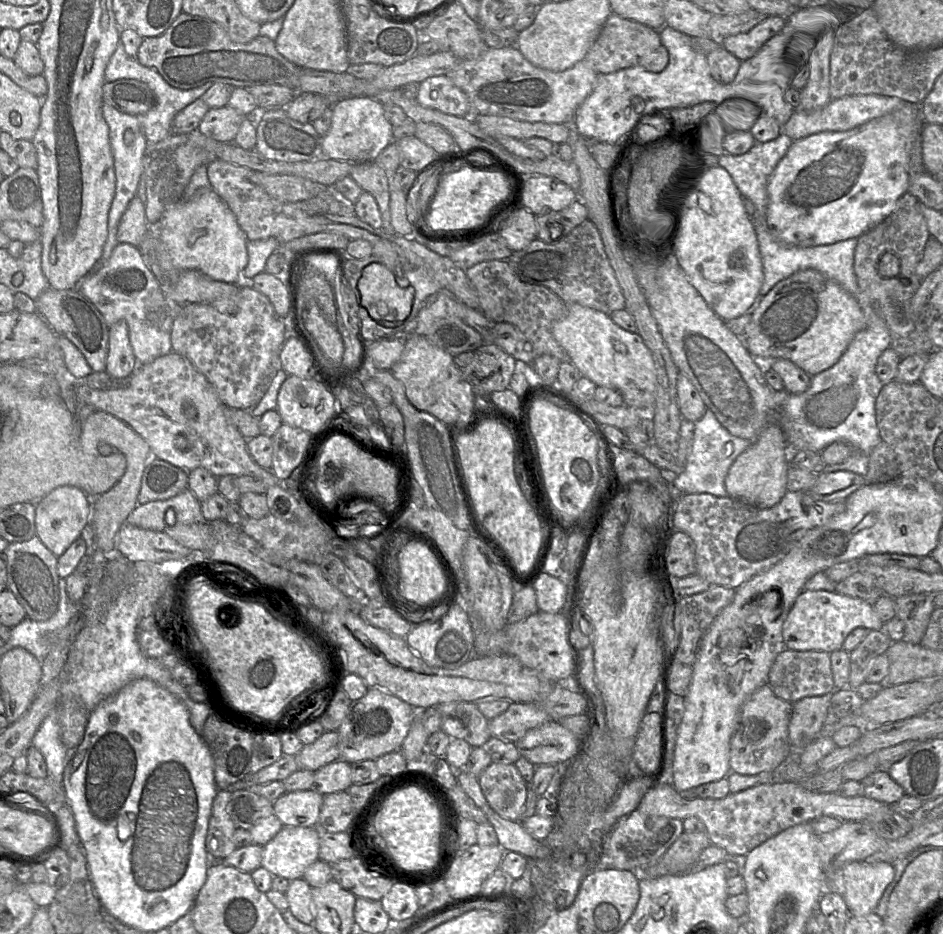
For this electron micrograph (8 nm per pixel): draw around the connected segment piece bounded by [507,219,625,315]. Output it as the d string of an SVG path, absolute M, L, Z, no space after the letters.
M589 219L555 243L535 238L526 248L514 251L507 260L523 282L548 288L566 304L580 304L607 315L625 309L625 299L601 234Z

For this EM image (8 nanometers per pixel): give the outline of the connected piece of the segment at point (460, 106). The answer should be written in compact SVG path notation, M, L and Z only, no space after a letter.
M446 75L430 77L419 83L416 101L444 114L458 117L471 115L467 96Z

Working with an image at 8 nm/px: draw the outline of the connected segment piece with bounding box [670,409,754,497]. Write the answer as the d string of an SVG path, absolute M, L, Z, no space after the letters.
M709 409L694 423L693 442L686 459L685 469L679 475L670 475L676 495L708 493L717 497L728 497L724 481L735 459L747 450L754 441L736 437L729 433Z

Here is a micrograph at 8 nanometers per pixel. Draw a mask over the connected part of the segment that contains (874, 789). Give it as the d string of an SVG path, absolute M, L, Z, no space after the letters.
M879 768L861 781L862 794L868 798L895 806L905 794L904 789L888 774L887 768Z

